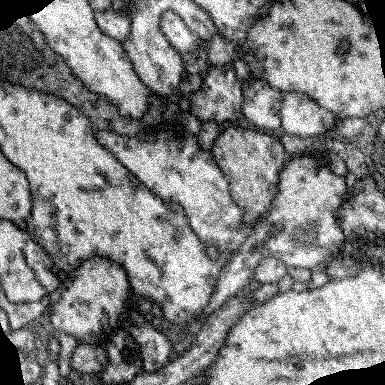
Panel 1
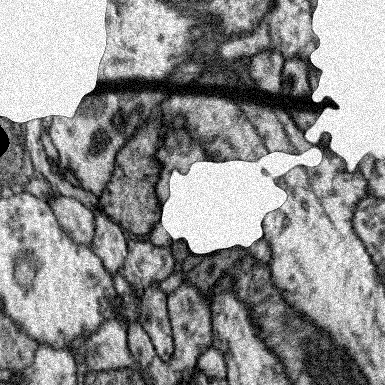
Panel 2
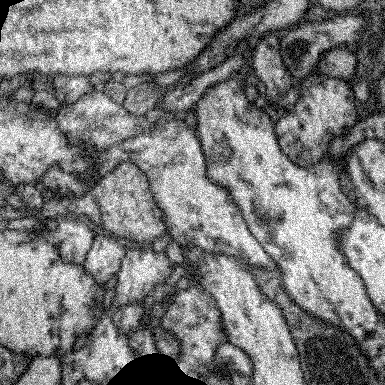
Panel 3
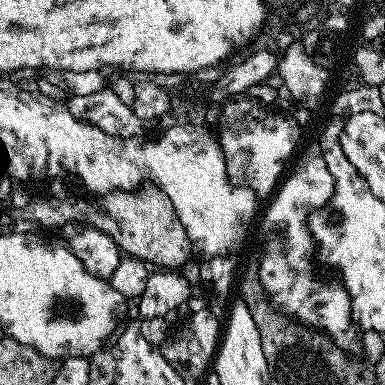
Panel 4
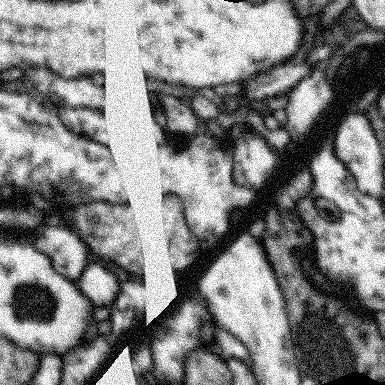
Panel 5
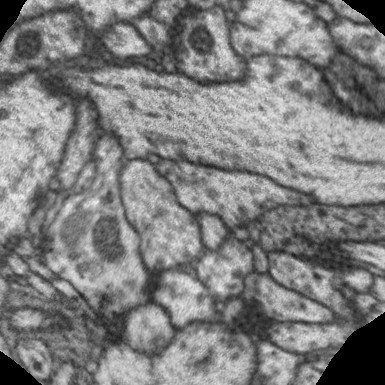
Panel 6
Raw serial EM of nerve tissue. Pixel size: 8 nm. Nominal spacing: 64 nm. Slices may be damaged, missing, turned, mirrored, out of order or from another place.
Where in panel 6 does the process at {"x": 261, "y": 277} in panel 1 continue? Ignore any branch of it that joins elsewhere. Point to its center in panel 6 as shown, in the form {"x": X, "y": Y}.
{"x": 86, "y": 178}

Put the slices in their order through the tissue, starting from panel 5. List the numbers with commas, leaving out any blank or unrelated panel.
5, 4, 3, 1, 2, 6

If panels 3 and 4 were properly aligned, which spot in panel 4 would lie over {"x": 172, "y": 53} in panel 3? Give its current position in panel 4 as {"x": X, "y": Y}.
{"x": 180, "y": 51}

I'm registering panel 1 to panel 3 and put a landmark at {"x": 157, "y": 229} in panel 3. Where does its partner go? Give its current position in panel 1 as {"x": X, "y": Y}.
{"x": 215, "y": 142}

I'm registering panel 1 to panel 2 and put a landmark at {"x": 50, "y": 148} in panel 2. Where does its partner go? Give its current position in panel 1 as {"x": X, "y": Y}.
{"x": 342, "y": 172}

